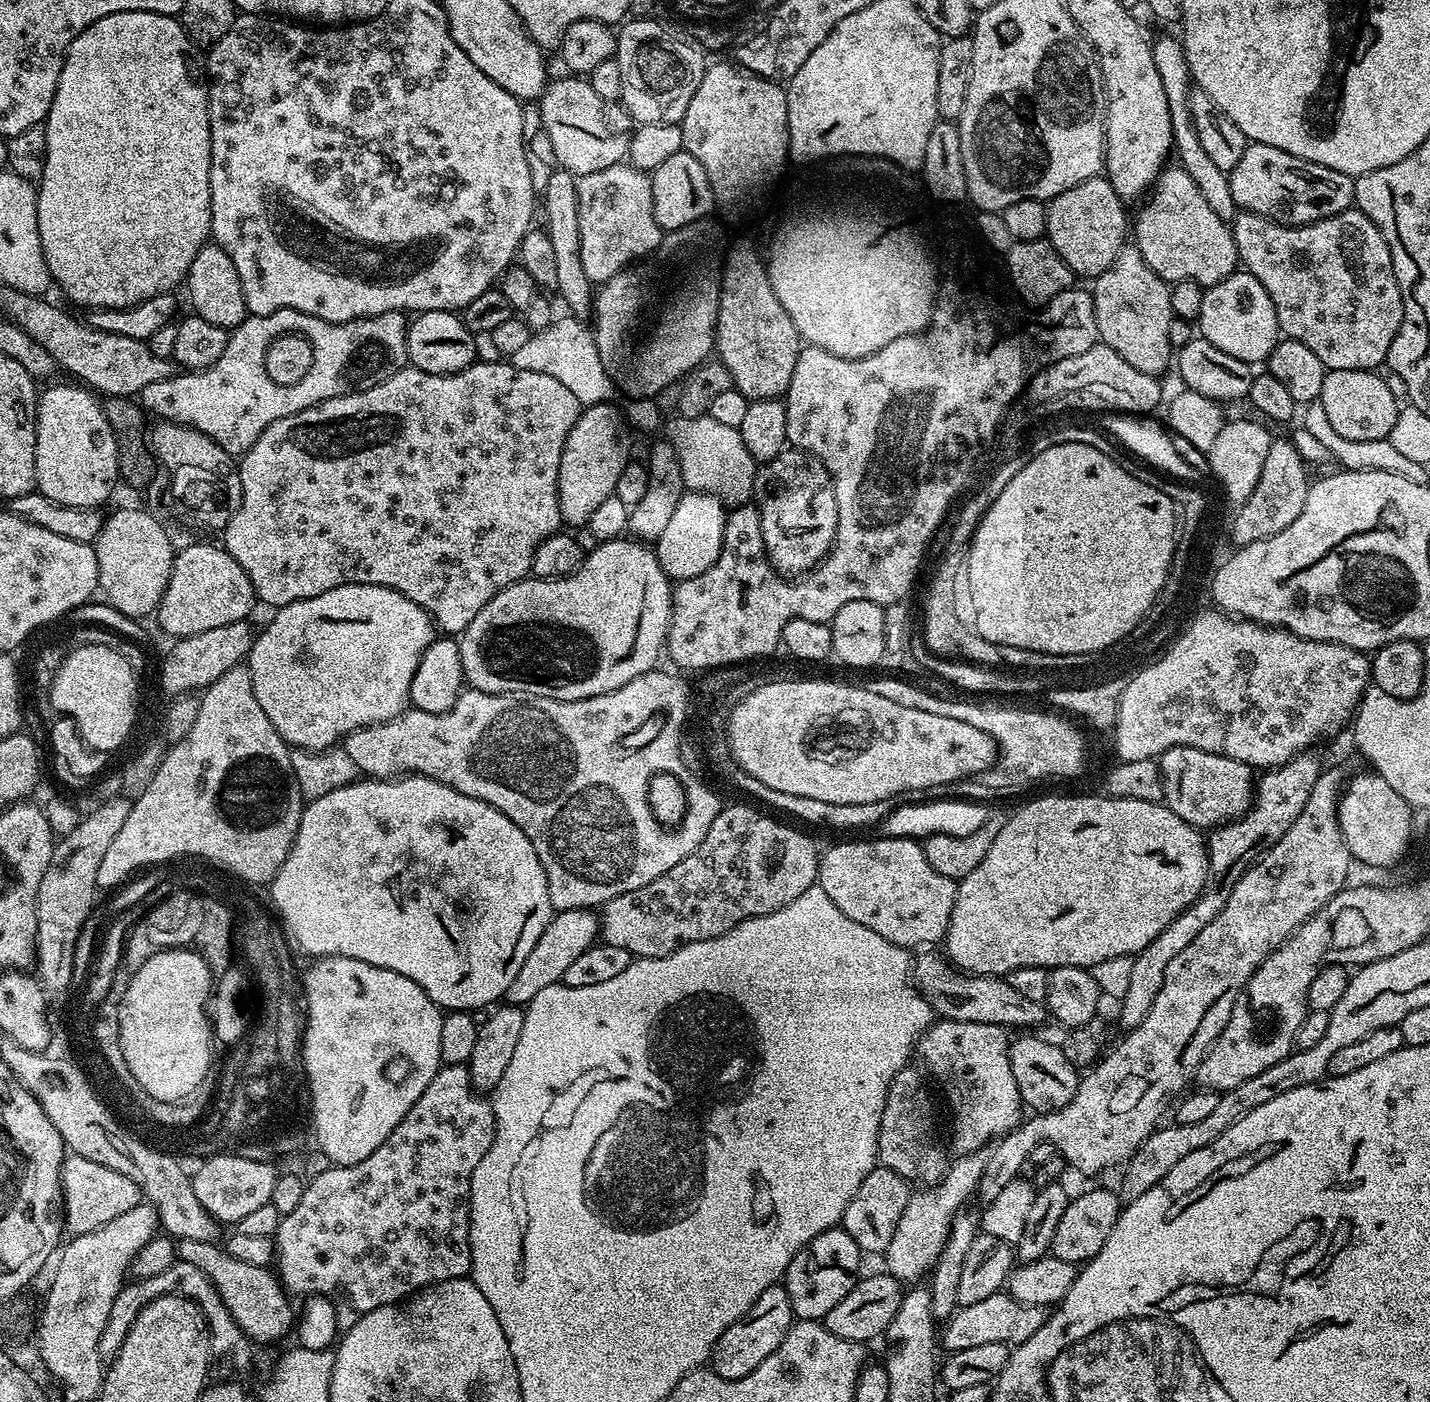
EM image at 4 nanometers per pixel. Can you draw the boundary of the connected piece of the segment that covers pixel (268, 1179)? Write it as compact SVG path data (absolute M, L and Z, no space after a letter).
M215 1154L207 1157L205 1163L192 1176L194 1194L198 1194L198 1202L221 1225L239 1225L246 1214L258 1210L258 1206L269 1203L274 1194L274 1182L278 1175L278 1169L268 1164L267 1159L251 1161L241 1154Z

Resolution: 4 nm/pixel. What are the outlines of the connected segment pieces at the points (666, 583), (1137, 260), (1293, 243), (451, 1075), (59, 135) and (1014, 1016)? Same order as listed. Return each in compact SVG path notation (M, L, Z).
M621 538L600 542L593 552L585 555L580 567L569 576L560 576L557 580L542 580L539 578L525 578L509 588L503 588L470 622L470 626L459 637L460 653L462 654L462 670L468 688L476 688L480 692L502 694L509 692L515 696L541 696L554 698L562 702L574 702L582 698L594 698L598 694L606 694L610 690L618 690L626 686L634 678L653 671L657 667L656 659L662 656L668 639L668 627L672 617L672 590L668 576L662 570L655 551L647 543L635 538Z
M1125 246L1116 261L1101 276L1095 277L1093 284L1096 285L1091 285L1090 291L1099 343L1110 346L1110 350L1118 350L1130 366L1159 377L1174 360L1174 346L1170 342L1174 313L1169 281L1146 266L1135 246Z
M1353 206L1342 214L1297 228L1276 224L1265 216L1240 210L1230 227L1239 263L1254 274L1254 278L1262 282L1266 294L1270 294L1281 333L1287 339L1302 342L1302 346L1314 350L1328 370L1367 372L1379 369L1379 364L1387 361L1390 342L1394 342L1400 329L1404 303L1394 278L1390 246L1386 246L1386 238L1378 226L1374 226L1374 222L1370 222L1370 218L1366 218L1359 208Z
M444 1064L434 1074L430 1086L410 1106L406 1118L394 1126L394 1130L370 1154L370 1158L362 1158L362 1162L357 1164L342 1164L331 1166L324 1173L311 1177L304 1185L302 1202L298 1202L298 1207L290 1210L290 1214L280 1217L280 1225L274 1237L274 1264L278 1269L278 1279L293 1297L307 1298L321 1294L332 1294L337 1288L340 1294L348 1297L358 1313L363 1314L370 1310L378 1310L378 1306L387 1304L398 1304L408 1299L409 1296L426 1288L431 1288L434 1284L441 1284L447 1280L463 1280L471 1273L472 1259L470 1258L470 1210L468 1209L468 1199L470 1198L470 1178L474 1174L474 1166L482 1162L482 1158L490 1150L494 1142L496 1133L496 1119L492 1109L491 1099L485 1098L477 1092L472 1085L472 1079L467 1067L463 1064Z
M119 12L98 18L78 38L72 40L58 78L54 102L43 125L46 134L46 166L36 188L38 206L38 238L42 238L42 254L52 275L52 283L64 291L68 300L81 304L84 310L94 308L129 308L146 298L172 292L175 284L187 277L194 254L203 248L212 231L210 210L210 162L212 139L208 121L208 90L196 81L192 60L188 57L190 41L174 16L157 12Z
M924 950L920 957L910 964L910 975L916 989L920 991L925 1002L932 1007L937 1017L958 1022L982 1022L983 1024L999 1024L1020 1028L1016 1030L1032 1030L1035 1024L1049 1023L1050 1013L1044 1004L1034 1002L1018 994L1007 979L998 976L973 976L957 970L939 951Z

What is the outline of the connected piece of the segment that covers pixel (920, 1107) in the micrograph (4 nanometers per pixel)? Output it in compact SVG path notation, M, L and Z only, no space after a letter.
M912 1067L898 1070L898 1074L894 1074L894 1082L890 1082L878 1134L878 1160L883 1167L897 1172L903 1180L921 1180L924 1183L921 1185L935 1186L944 1179L950 1167L950 1156L944 1153L936 1137L936 1108L924 1085L925 1073L919 1067Z

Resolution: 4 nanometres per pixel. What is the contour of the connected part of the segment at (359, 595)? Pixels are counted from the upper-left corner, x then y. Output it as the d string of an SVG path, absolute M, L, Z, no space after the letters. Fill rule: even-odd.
M343 584L334 590L326 590L326 594L290 602L284 608L275 609L271 614L273 615L272 621L261 632L259 629L258 635L252 641L252 649L248 651L246 657L246 666L250 670L254 682L254 698L258 698L258 706L262 706L262 710L266 710L266 718L270 718L274 730L278 730L278 734L284 739L285 744L293 749L321 752L333 747L348 733L371 724L384 724L387 720L393 720L395 716L399 716L409 707L408 691L416 663L428 648L430 637L433 635L433 633L431 634L432 628L434 632L434 624L428 613L422 611L414 602L410 602L410 598L398 594L398 590L377 584Z

